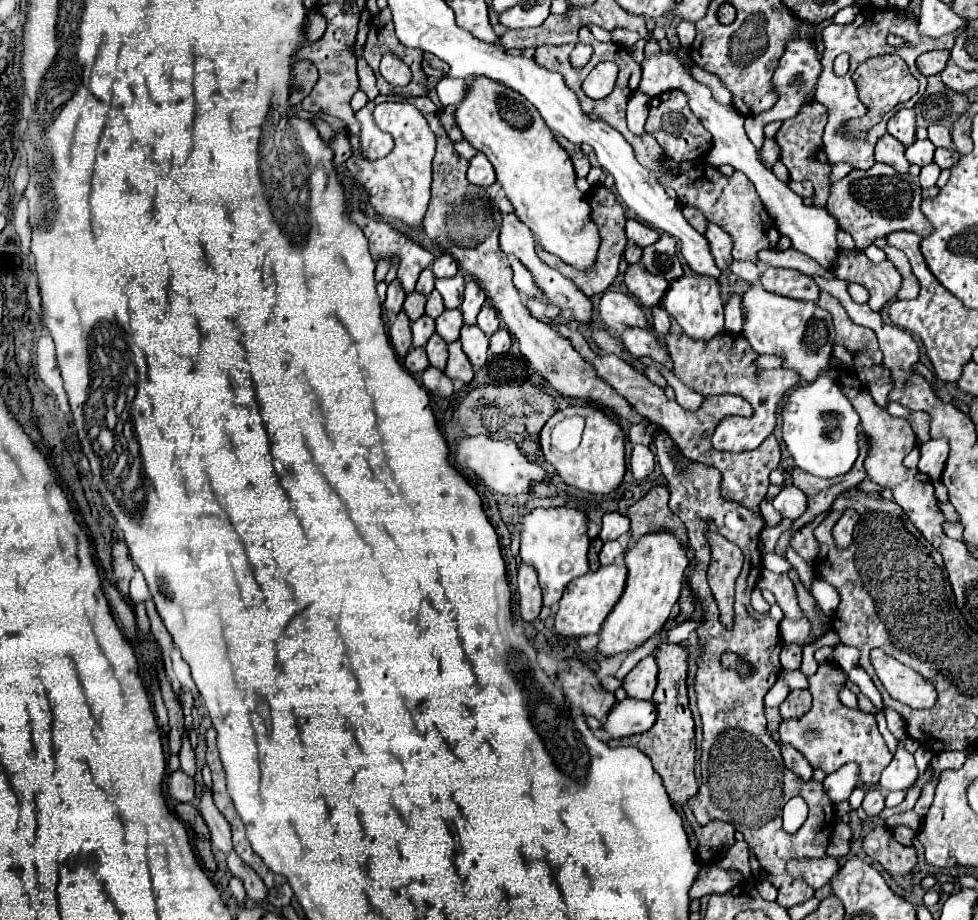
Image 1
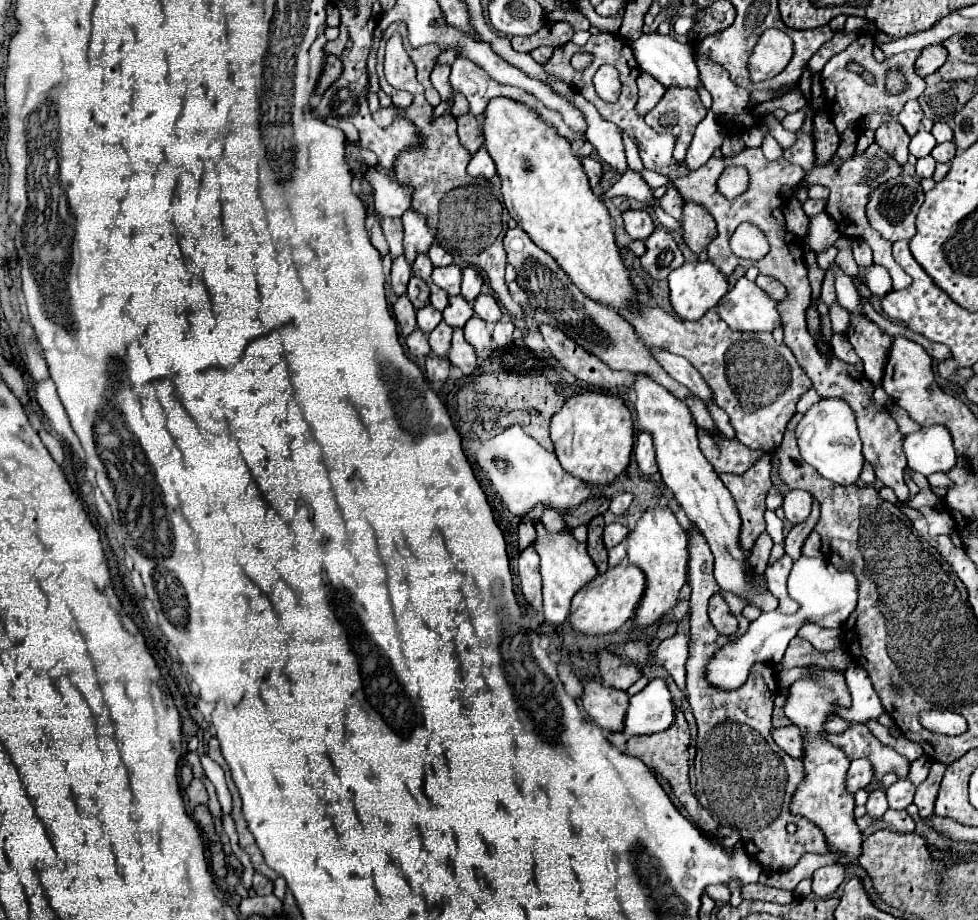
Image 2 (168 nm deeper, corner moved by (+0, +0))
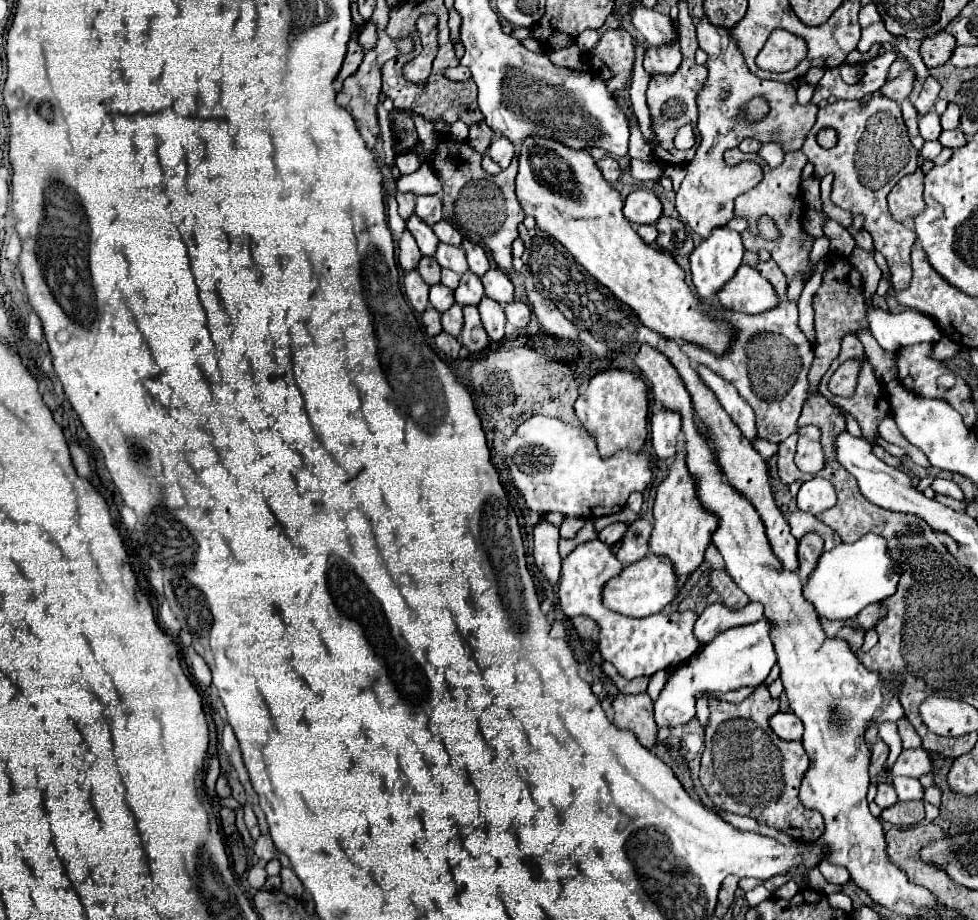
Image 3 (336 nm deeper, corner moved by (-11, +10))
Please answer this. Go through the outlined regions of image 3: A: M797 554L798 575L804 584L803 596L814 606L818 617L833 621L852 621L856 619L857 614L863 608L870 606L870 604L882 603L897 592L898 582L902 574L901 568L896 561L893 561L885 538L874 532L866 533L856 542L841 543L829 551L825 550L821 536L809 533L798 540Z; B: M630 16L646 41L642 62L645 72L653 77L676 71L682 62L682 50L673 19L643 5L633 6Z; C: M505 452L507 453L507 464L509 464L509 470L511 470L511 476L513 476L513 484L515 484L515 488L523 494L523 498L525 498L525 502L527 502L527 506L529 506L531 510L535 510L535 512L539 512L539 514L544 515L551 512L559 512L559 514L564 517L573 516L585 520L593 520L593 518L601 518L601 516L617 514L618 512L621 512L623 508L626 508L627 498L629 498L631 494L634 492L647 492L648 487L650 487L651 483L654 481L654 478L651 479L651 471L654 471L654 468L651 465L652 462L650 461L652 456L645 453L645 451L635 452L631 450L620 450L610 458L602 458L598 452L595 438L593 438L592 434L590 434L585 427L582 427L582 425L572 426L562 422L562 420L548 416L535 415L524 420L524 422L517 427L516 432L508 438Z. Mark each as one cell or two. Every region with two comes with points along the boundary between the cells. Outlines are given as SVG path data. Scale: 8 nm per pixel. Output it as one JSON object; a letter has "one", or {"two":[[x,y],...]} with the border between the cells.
{"A":{"two":[[825,550],[818,557],[806,584]]},"B":{"two":[[677,36],[671,43],[646,47]]},"C":"one"}

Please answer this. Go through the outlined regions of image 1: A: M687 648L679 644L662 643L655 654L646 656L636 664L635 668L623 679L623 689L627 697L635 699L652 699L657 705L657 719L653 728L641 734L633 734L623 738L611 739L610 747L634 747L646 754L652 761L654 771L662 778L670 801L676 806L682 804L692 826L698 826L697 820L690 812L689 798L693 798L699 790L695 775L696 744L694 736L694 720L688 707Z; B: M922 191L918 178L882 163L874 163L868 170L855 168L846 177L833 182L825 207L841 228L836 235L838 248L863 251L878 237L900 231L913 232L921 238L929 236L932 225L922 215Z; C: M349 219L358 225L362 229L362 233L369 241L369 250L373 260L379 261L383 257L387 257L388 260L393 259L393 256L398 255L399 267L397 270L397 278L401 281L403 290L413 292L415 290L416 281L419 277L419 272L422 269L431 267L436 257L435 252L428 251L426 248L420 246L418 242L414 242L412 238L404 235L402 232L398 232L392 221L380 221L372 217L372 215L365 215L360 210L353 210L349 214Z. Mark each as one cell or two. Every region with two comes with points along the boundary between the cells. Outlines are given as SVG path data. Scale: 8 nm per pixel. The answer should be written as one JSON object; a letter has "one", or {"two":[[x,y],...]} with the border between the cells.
{"A":{"two":[[656,654],[656,686],[651,698]]},"B":{"two":[[841,229],[853,239],[857,250]]},"C":"one"}

